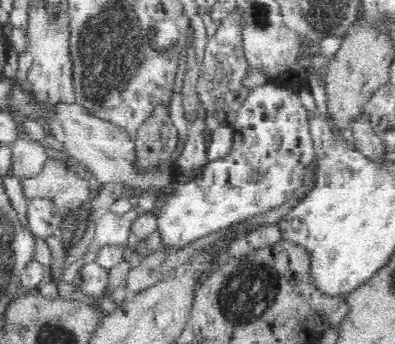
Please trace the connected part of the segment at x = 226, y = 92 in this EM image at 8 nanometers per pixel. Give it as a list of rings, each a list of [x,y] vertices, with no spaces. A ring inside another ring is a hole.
[[[240,16],[227,17],[216,29],[215,34],[208,39],[205,55],[198,73],[197,91],[200,101],[207,105],[209,127],[219,127],[230,121],[247,97],[249,89],[243,84],[243,77],[249,69],[244,60],[240,43]]]

